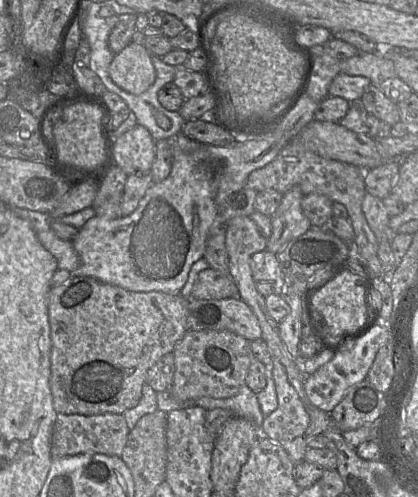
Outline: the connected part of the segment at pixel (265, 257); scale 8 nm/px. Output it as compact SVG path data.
M268 250L253 254L251 269L257 290L264 297L283 295L285 280L277 254Z

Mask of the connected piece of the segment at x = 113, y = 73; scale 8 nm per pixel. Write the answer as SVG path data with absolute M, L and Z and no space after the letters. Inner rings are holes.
M133 41L114 55L109 74L118 87L133 95L141 95L156 80L155 67L146 47Z

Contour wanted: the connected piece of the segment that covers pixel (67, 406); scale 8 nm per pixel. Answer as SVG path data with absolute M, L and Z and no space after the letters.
M71 276L67 281L50 289L48 294L48 314L51 333L51 375L50 388L53 406L60 414L79 414L85 416L102 414L123 414L138 405L142 396L142 387L146 383L148 370L164 355L174 351L177 343L188 331L190 300L181 294L168 294L160 291L133 292L122 287L101 282L88 276Z

